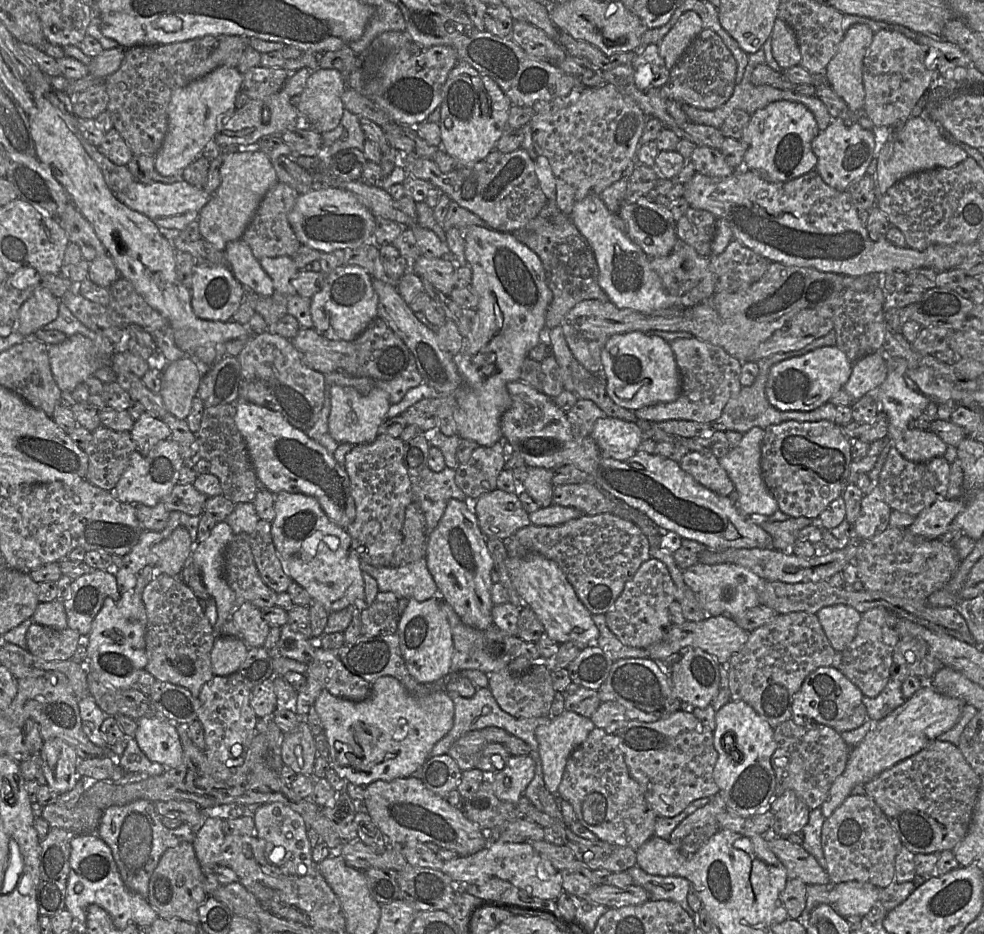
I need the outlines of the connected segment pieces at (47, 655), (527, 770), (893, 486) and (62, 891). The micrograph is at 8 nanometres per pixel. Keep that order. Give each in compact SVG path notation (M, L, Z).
M33 623L26 633L26 649L46 661L65 661L71 660L83 640L84 636L75 630L58 630Z
M511 755L505 767L490 775L495 796L505 802L516 803L535 775L535 762L530 755Z
M892 447L879 474L878 487L882 491L883 499L892 510L917 516L938 499L946 498L950 471L950 463L943 456L926 462L914 462Z
M51 827L47 836L40 841L40 879L37 889L37 902L40 915L55 916L66 909L67 882L70 872L70 840L75 836L64 829Z

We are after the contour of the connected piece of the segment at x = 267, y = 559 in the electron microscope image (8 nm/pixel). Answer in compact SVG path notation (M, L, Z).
M260 519L249 535L255 565L263 582L277 594L287 591L293 580L284 570L276 551L271 523Z

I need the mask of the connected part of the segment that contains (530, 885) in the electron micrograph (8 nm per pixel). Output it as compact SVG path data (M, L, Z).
M490 838L488 844L477 853L468 856L458 855L444 862L441 871L451 877L457 886L499 878L545 902L555 902L564 892L561 871L558 871L546 857L533 848L532 843L528 842L510 843Z

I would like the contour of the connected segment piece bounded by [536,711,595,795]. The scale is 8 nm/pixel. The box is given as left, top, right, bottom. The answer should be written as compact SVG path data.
M564 711L536 729L543 779L548 791L556 795L570 753L595 728L590 718Z

